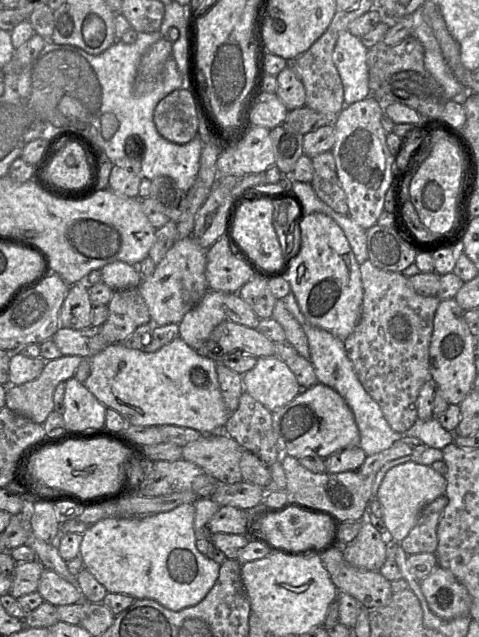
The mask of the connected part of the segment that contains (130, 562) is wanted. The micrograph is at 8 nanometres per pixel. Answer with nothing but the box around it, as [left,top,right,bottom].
[79,503,220,611]

